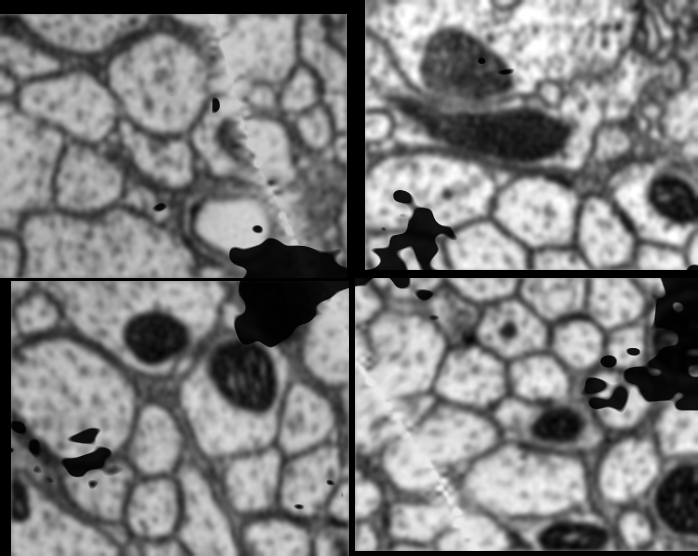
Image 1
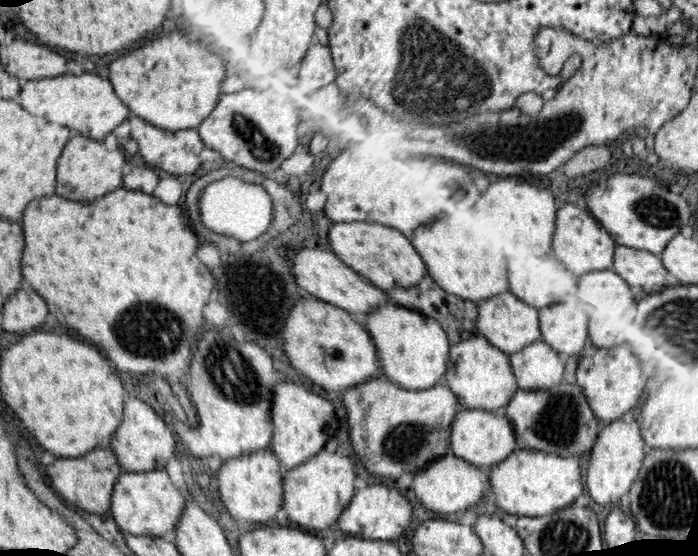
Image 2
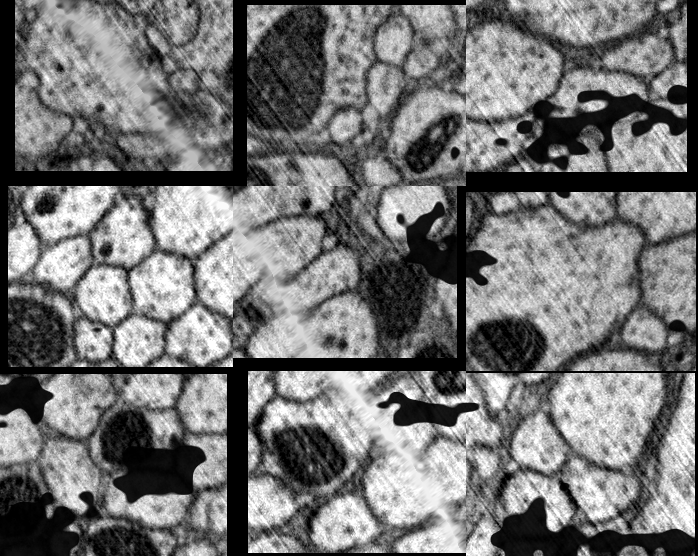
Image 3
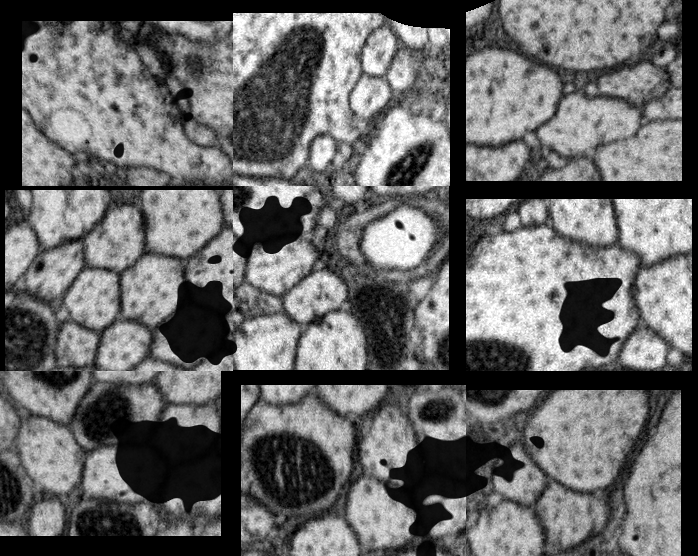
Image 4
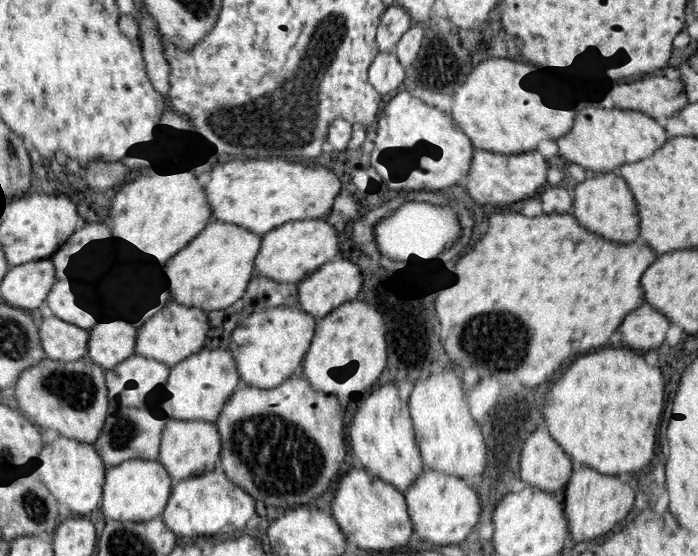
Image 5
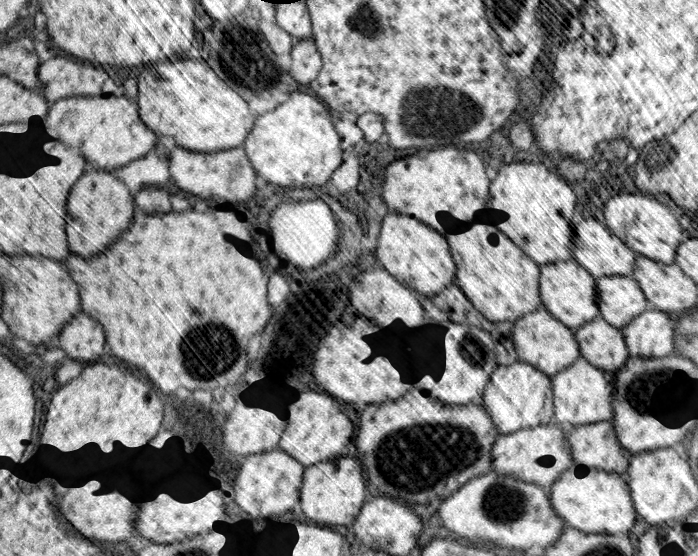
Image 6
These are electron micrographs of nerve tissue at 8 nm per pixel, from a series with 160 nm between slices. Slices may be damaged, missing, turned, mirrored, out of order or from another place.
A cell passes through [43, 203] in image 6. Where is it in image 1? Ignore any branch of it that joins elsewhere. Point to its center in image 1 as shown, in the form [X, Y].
[4, 167]

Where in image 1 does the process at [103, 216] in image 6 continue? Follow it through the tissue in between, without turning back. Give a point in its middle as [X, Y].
[84, 183]

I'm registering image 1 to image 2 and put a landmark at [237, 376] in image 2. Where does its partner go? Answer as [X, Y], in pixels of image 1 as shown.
[261, 383]

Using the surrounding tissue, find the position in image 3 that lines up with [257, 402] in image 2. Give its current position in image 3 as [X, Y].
[444, 395]

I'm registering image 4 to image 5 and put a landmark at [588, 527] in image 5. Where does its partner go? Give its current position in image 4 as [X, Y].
[554, 545]

